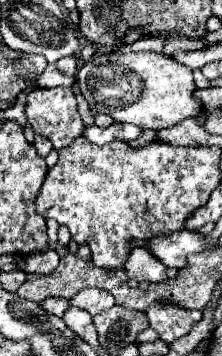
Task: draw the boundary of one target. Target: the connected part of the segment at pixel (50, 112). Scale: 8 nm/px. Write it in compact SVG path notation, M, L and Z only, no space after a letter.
M36 88L26 98L26 116L34 132L52 140L54 148L68 146L86 128L70 88Z

